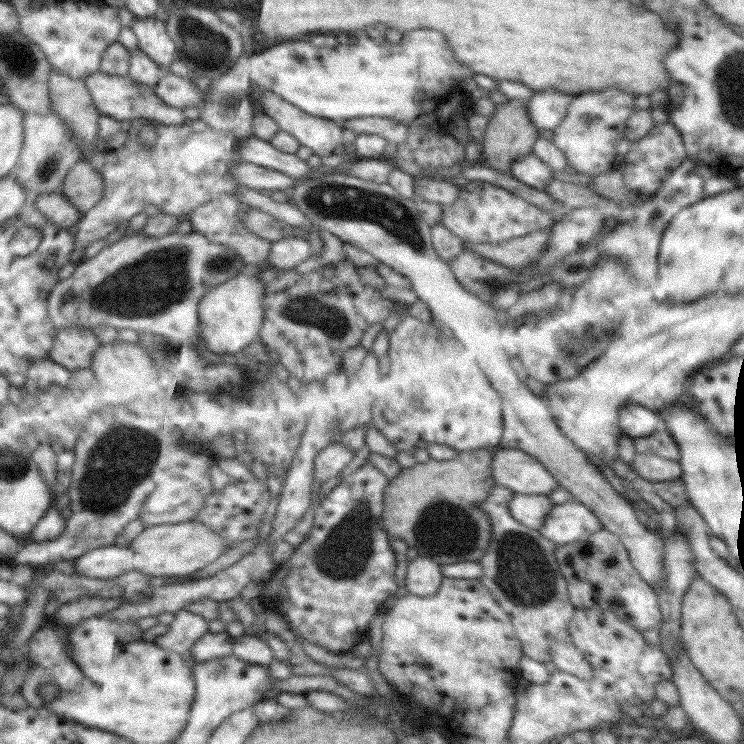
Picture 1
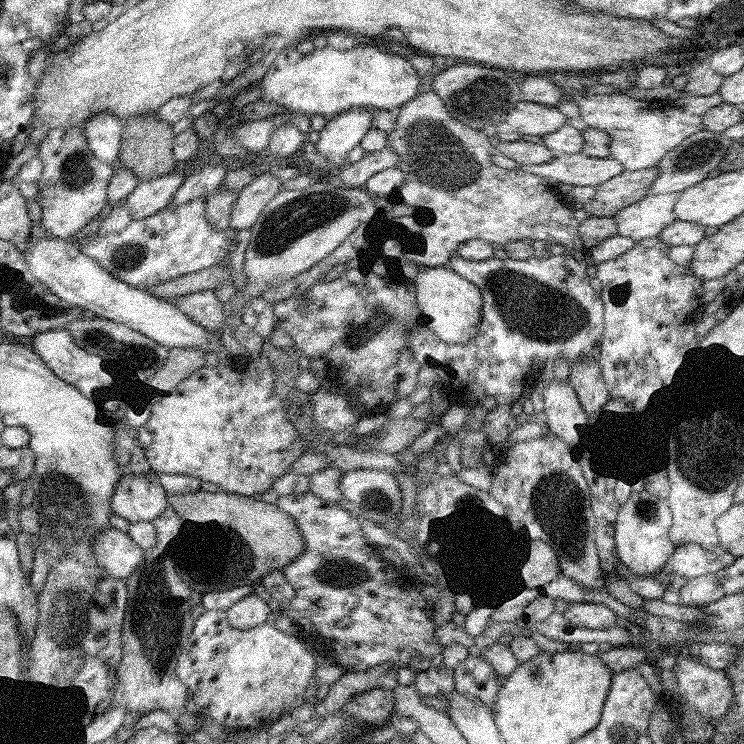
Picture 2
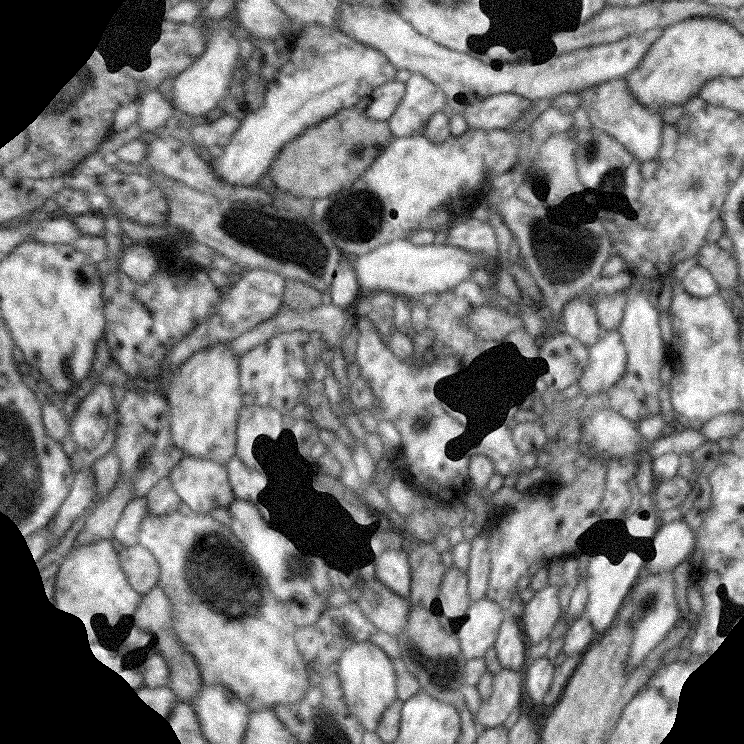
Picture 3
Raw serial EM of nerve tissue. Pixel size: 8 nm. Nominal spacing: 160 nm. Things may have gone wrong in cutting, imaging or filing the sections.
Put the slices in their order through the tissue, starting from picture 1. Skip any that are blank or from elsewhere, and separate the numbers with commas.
1, 2, 3

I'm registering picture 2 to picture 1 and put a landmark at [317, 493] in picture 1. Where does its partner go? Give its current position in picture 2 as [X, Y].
[366, 513]

